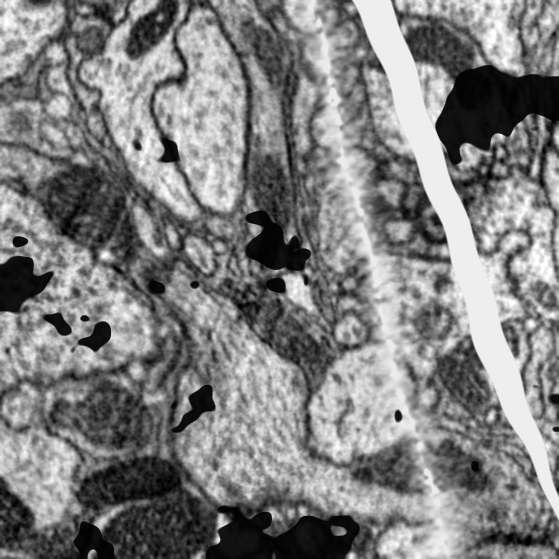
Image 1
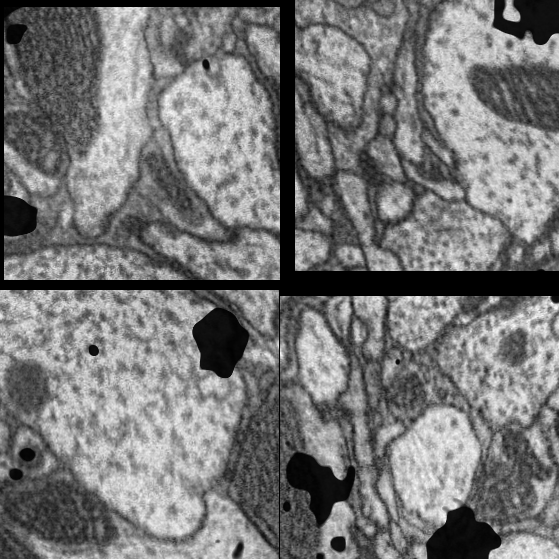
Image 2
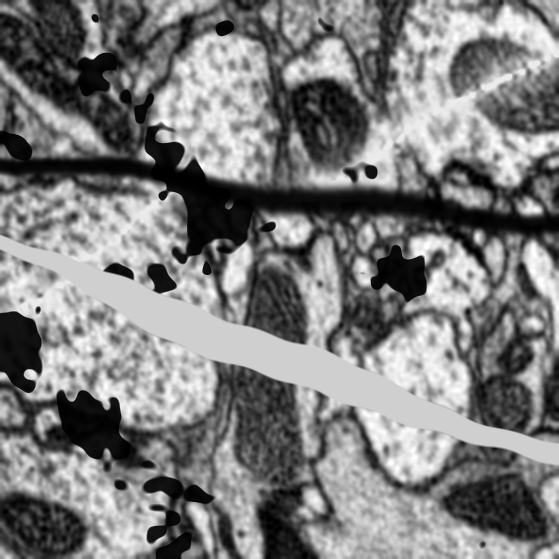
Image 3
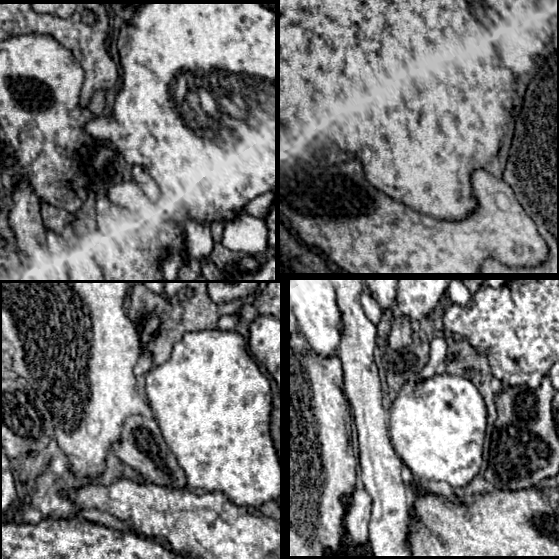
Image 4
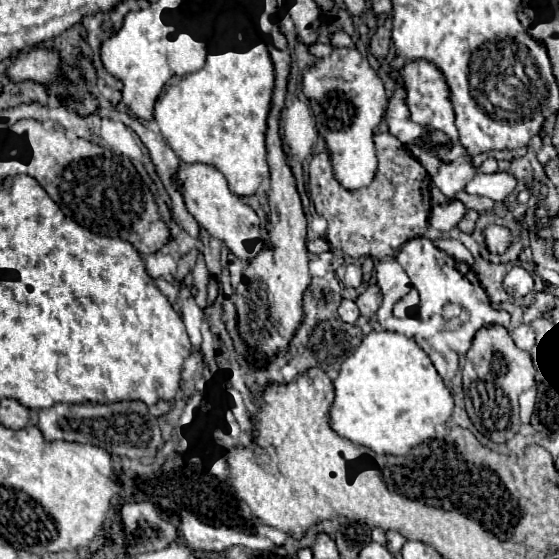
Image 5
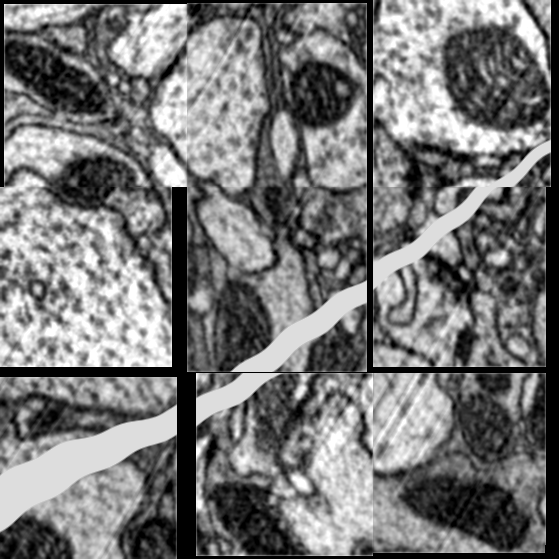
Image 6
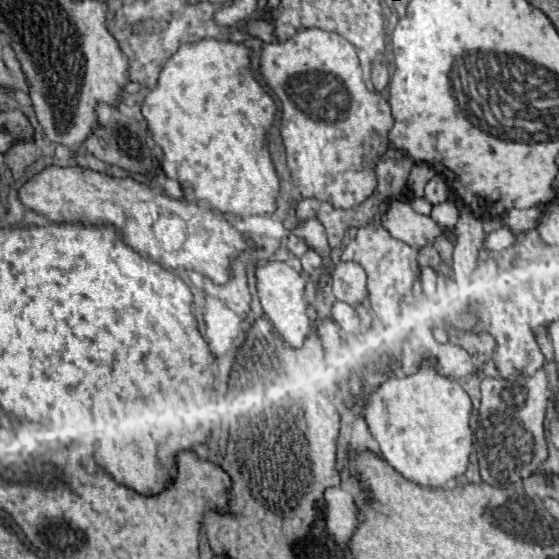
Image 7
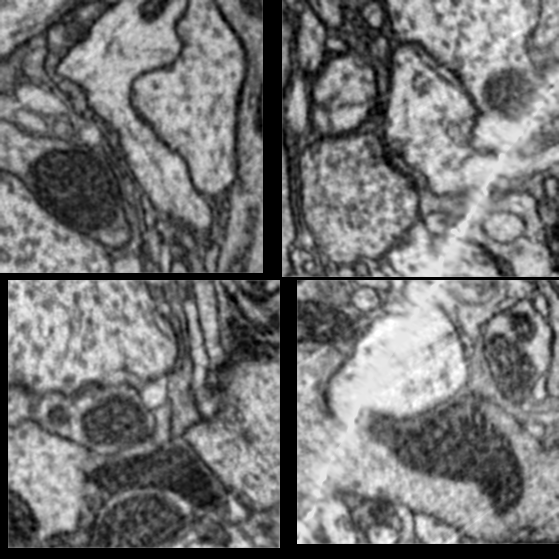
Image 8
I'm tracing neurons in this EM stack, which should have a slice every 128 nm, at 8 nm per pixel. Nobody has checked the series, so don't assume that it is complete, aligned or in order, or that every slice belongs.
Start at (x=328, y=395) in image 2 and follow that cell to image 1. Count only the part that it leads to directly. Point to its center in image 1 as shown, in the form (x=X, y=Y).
(x=132, y=60)

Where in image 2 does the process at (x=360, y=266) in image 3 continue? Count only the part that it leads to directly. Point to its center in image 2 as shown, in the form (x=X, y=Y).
(x=358, y=329)

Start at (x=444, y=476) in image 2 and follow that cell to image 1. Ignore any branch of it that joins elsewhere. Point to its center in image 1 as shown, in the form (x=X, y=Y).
(x=369, y=401)

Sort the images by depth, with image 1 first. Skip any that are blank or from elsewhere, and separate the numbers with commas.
1, 8, 5, 6, 3, 7, 4, 2

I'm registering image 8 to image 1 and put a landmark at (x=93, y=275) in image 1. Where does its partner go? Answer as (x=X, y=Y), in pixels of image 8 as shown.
(x=79, y=260)

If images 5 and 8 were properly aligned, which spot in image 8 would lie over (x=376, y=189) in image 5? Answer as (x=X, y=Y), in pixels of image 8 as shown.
(x=362, y=201)

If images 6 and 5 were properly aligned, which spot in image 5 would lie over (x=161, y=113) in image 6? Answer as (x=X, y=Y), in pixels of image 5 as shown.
(x=163, y=118)

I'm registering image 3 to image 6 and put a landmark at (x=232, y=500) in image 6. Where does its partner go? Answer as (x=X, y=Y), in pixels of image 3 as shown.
(x=224, y=489)

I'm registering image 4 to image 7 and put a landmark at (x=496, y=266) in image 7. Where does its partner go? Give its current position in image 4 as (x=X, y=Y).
(x=223, y=260)

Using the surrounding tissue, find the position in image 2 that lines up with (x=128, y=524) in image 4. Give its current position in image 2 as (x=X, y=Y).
(x=137, y=245)

